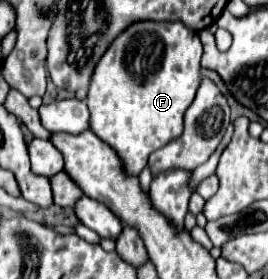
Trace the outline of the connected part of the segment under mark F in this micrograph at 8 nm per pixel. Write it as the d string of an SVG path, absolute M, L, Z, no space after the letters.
M136 22L114 40L100 64L96 64L86 98L90 130L118 154L126 174L138 176L154 150L182 134L184 112L202 80L200 56L200 38L184 24Z

